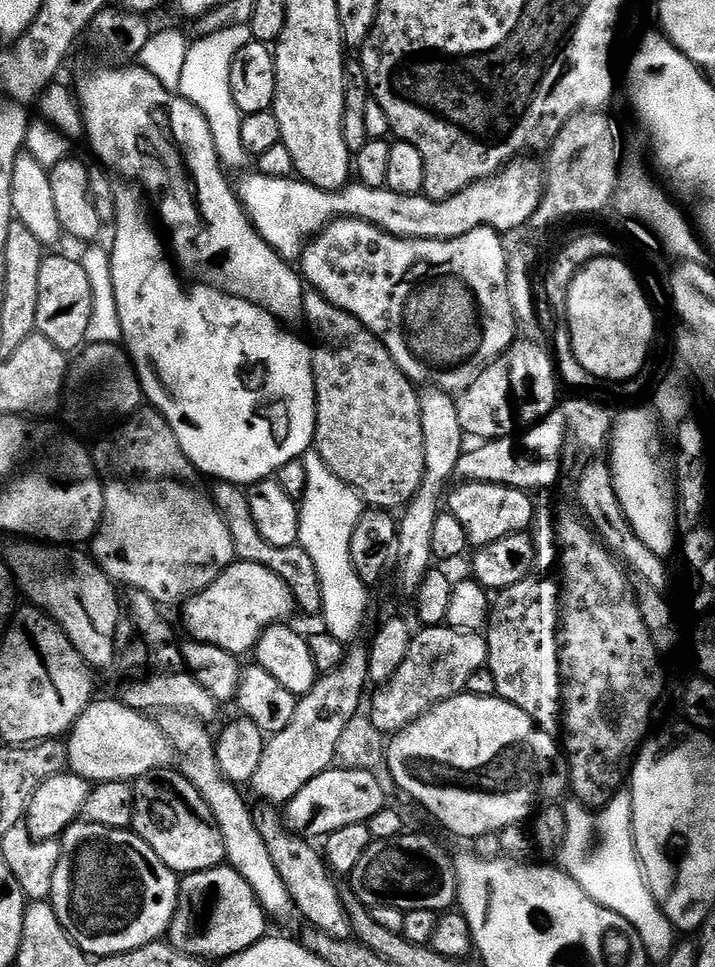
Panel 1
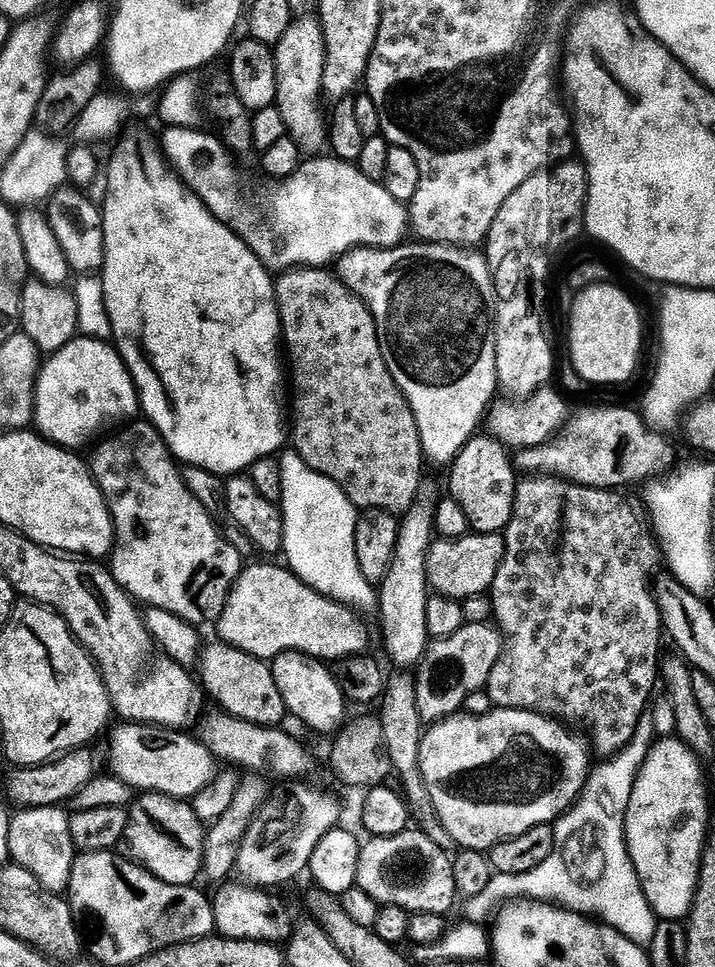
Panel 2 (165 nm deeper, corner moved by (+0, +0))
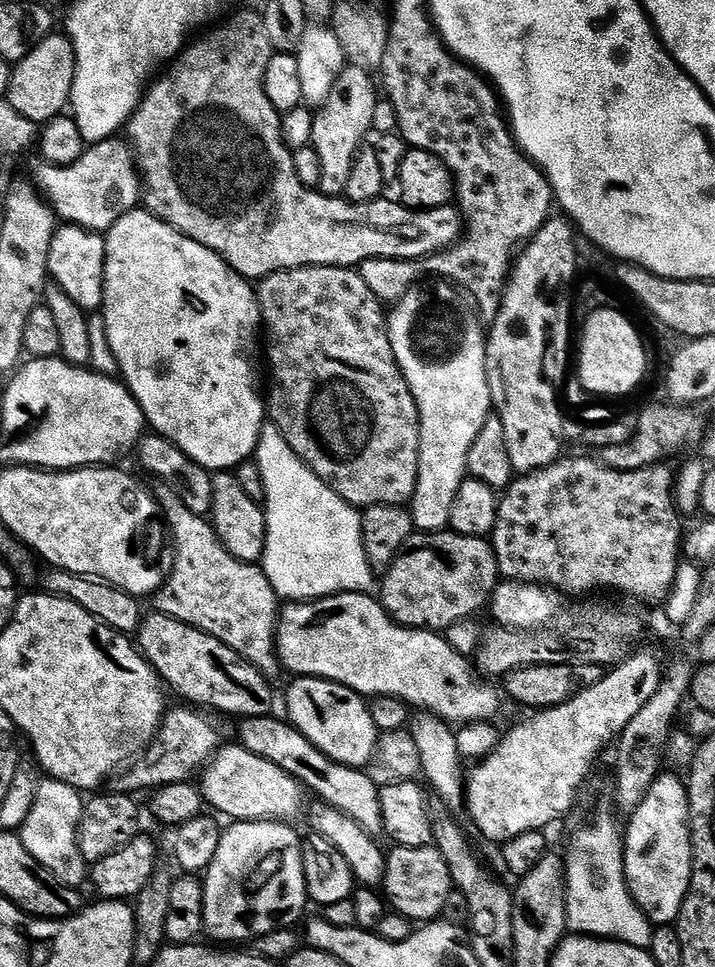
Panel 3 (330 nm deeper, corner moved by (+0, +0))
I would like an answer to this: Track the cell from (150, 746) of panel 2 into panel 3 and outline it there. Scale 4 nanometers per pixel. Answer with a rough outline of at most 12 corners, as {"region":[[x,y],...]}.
{"region":[[221,747],[202,795],[233,821],[295,821],[306,789],[286,770]]}

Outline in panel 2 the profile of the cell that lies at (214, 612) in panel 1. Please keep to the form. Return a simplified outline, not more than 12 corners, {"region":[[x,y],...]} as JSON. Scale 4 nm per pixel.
{"region":[[252,564],[219,639],[271,662],[369,651],[357,609]]}

